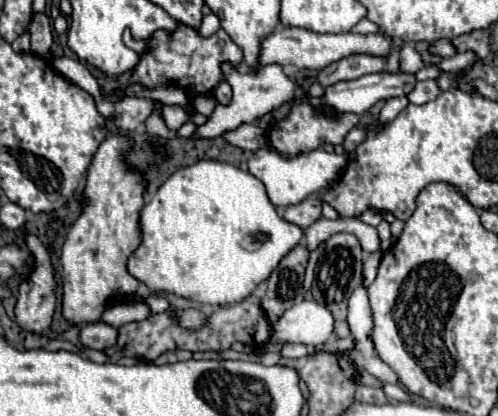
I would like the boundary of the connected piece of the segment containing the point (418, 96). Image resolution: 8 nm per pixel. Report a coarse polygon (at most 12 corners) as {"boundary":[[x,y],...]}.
{"boundary":[[419,81],[407,97],[423,105],[439,97],[437,81]]}

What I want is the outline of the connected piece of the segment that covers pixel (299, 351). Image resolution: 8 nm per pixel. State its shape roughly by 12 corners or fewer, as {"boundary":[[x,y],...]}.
{"boundary":[[285,345],[279,353],[285,359],[307,355],[305,345]]}

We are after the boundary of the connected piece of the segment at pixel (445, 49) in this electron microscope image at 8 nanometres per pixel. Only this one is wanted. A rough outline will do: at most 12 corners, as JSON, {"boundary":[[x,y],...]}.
{"boundary":[[451,39],[429,43],[433,55],[449,59],[457,53]]}

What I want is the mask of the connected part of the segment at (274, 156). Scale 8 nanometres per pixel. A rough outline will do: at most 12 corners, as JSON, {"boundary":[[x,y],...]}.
{"boundary":[[265,147],[249,173],[277,207],[343,177],[347,155],[315,149],[283,159]]}

